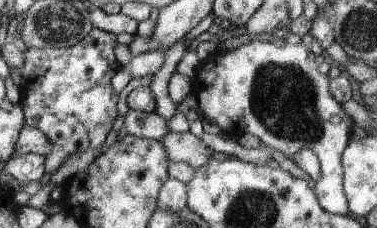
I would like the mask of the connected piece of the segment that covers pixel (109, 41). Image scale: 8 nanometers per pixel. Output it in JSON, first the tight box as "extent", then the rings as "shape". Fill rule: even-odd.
{"extent":[20,28,122,175],"shape":[[[92,28],[85,38],[81,38],[71,48],[52,46],[40,49],[26,48],[25,62],[20,69],[23,78],[23,86],[20,87],[21,105],[26,126],[41,130],[49,139],[50,144],[53,144],[49,156],[45,157],[44,167],[47,174],[51,175],[55,170],[59,170],[59,166],[62,166],[69,156],[99,148],[112,129],[117,115],[117,93],[111,86],[111,78],[117,74],[118,70],[122,70],[122,64],[117,60],[113,51],[118,44],[116,38],[115,34]]]}

